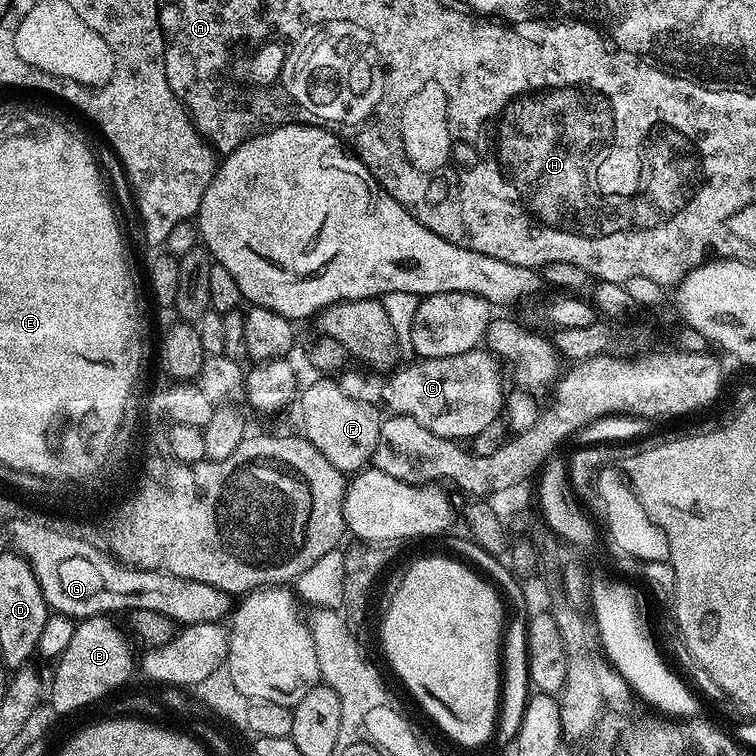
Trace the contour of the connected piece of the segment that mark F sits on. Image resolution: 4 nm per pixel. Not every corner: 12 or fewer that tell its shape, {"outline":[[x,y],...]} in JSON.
{"outline":[[316,379],[303,435],[342,473],[369,467],[381,409]]}

